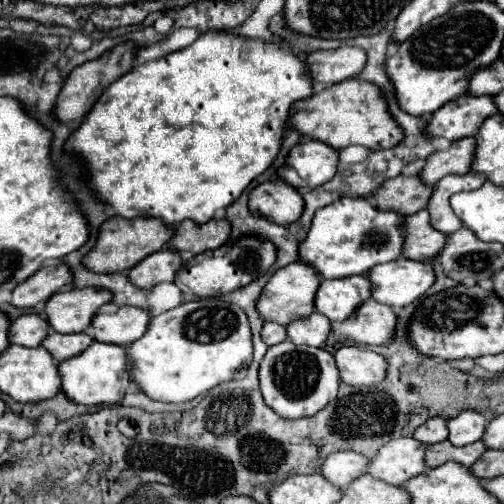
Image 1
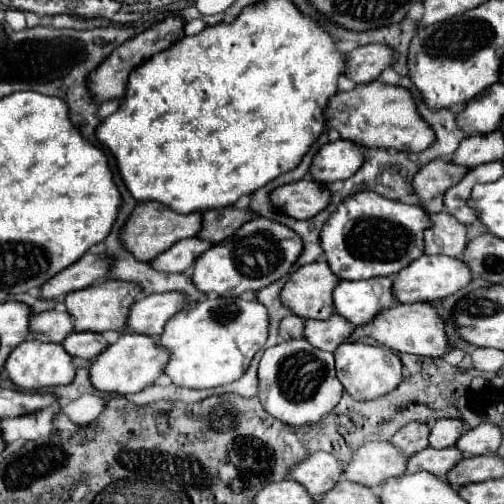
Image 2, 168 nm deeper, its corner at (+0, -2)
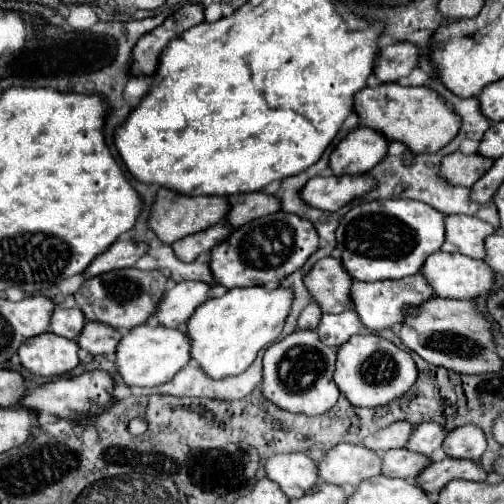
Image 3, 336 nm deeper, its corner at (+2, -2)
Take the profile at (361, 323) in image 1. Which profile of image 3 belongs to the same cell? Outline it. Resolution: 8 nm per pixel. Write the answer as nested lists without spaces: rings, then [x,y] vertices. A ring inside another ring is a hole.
[[[429,298],[417,308],[411,308],[401,322],[399,332],[401,344],[419,354],[425,362],[433,366],[443,366],[457,374],[489,374],[501,368],[501,358],[495,354],[495,344],[491,340],[491,322],[469,302],[469,300],[445,300],[445,298]]]

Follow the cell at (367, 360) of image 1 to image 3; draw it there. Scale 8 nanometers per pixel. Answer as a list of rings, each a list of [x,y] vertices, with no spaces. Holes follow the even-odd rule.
[[[357,334],[339,348],[335,364],[335,384],[353,406],[383,406],[405,394],[417,380],[417,368],[407,350],[373,334]]]

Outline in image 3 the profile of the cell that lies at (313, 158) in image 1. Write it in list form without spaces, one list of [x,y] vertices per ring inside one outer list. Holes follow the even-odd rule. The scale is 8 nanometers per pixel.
[[[371,128],[351,130],[329,158],[329,170],[335,176],[359,176],[369,172],[387,152],[387,138]]]

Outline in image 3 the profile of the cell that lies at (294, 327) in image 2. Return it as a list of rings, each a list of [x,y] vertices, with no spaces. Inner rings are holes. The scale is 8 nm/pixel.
[[[311,302],[311,304],[299,314],[299,318],[297,318],[297,328],[299,328],[299,330],[307,330],[307,328],[315,330],[319,318],[321,318],[321,310],[319,310],[317,304]]]

